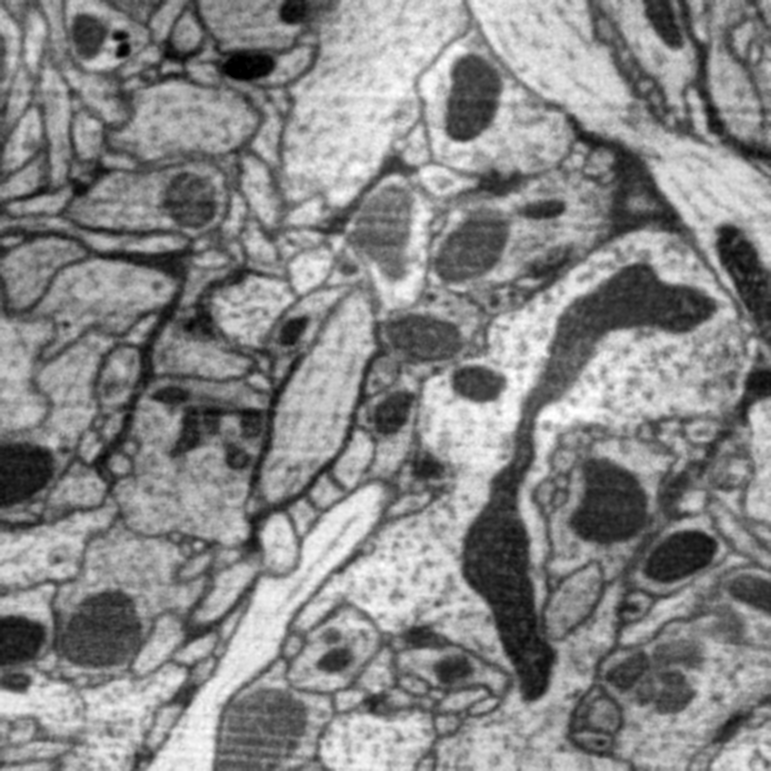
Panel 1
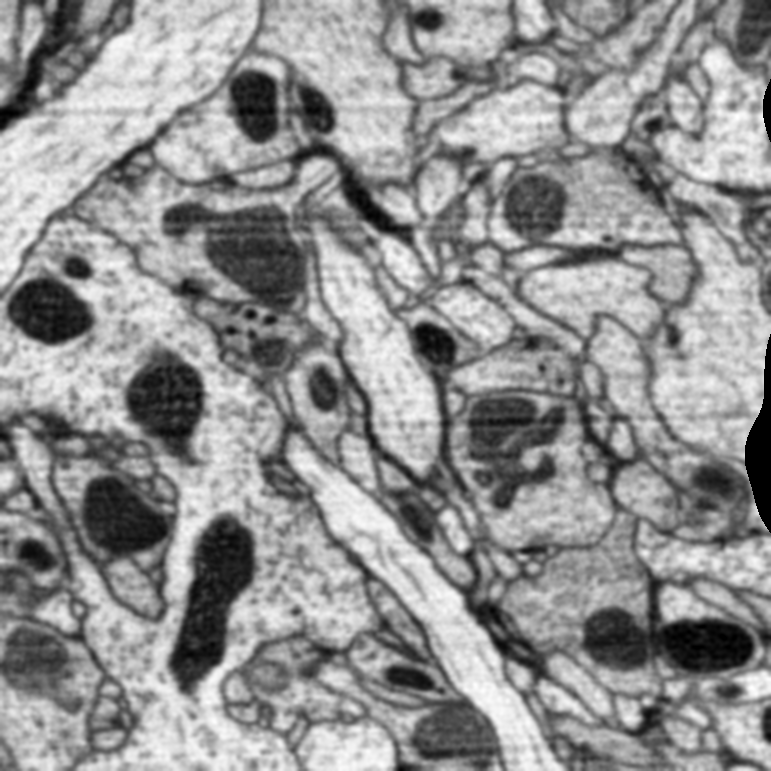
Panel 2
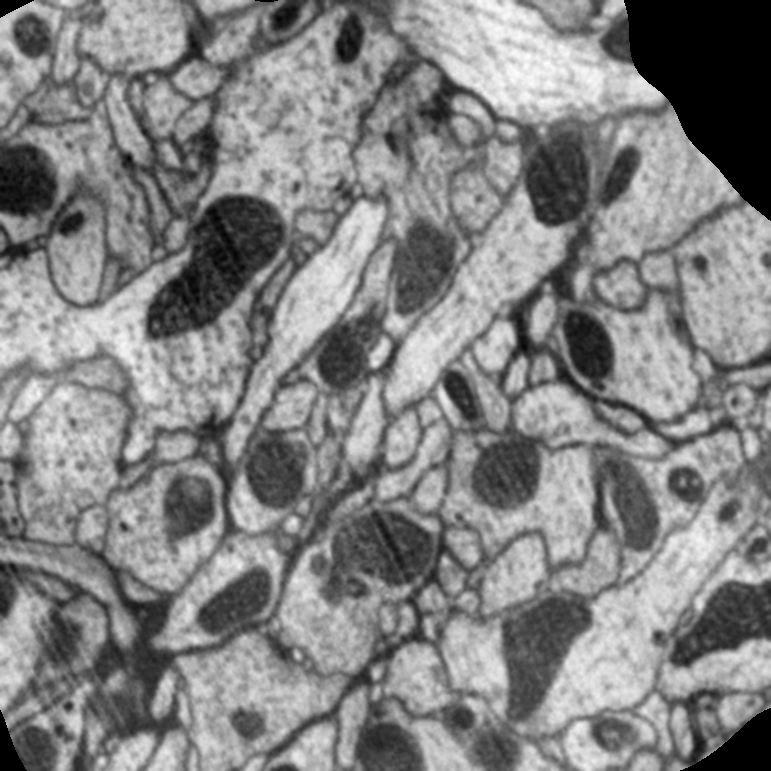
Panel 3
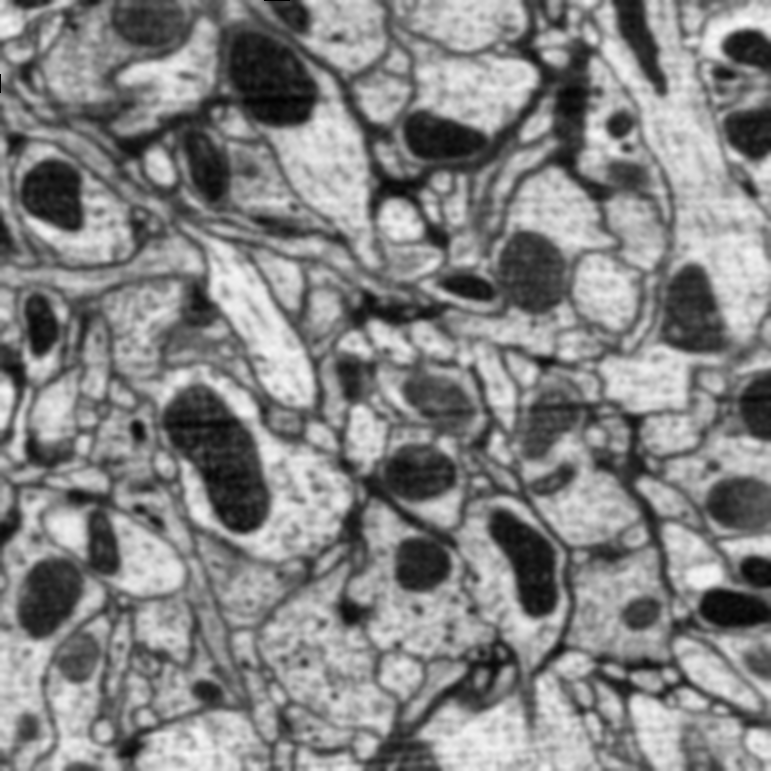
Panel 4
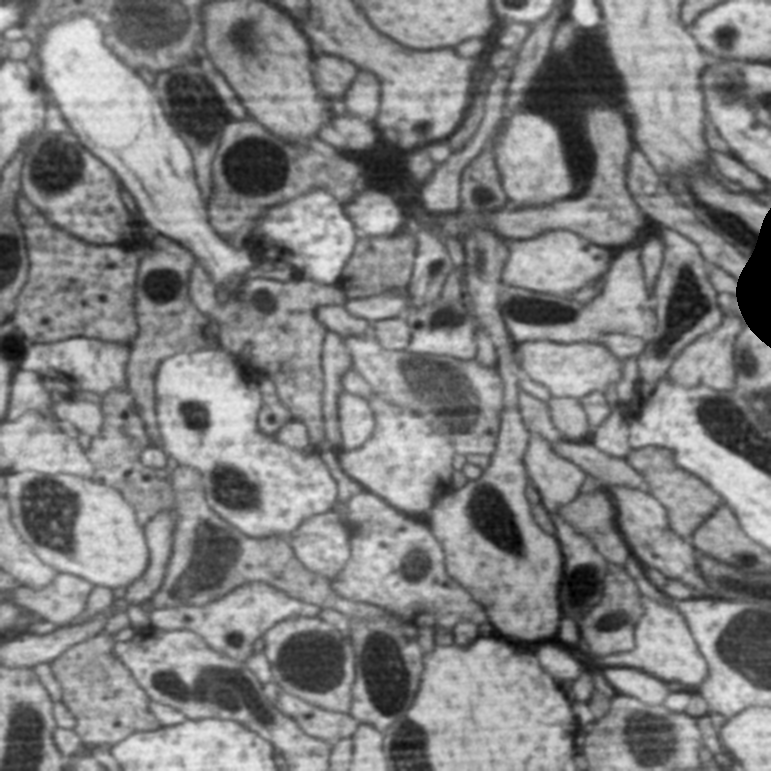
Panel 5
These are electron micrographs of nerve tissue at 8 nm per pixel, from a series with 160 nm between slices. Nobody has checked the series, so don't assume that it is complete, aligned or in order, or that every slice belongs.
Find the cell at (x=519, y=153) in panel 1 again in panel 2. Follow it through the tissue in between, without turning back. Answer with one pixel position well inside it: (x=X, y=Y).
(x=243, y=126)

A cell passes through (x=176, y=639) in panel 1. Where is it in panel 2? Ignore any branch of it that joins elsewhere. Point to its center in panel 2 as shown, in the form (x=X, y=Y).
(x=561, y=666)

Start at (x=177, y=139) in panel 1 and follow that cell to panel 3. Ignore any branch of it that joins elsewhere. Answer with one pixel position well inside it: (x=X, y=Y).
(x=641, y=358)

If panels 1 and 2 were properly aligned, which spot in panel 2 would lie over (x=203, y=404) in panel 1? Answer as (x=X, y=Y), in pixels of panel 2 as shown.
(x=523, y=416)

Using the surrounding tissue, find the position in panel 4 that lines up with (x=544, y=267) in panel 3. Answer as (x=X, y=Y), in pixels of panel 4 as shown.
(x=363, y=151)

